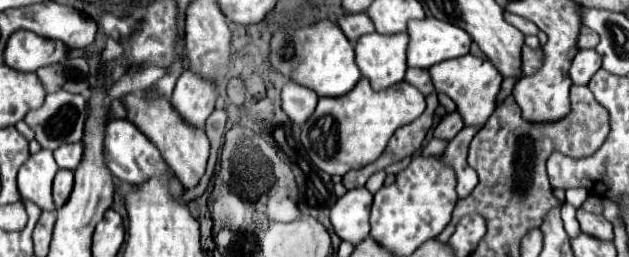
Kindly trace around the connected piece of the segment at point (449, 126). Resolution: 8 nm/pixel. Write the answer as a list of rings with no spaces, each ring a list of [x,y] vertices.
[[[454,111],[454,113],[448,113],[448,115],[438,123],[438,127],[434,129],[434,137],[436,137],[436,139],[444,139],[444,141],[450,141],[450,139],[456,137],[456,133],[458,133],[462,127],[464,127],[462,117],[460,117],[456,111]]]

